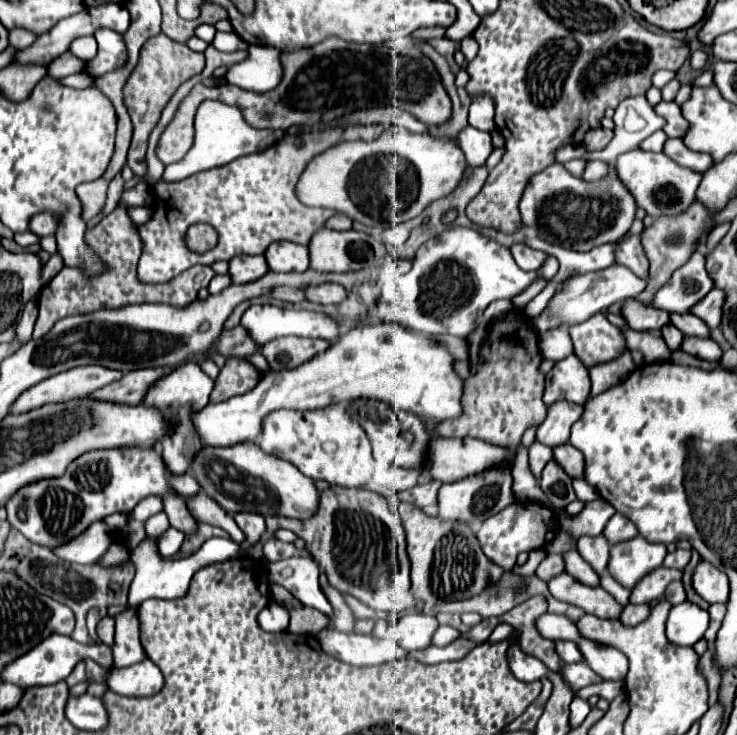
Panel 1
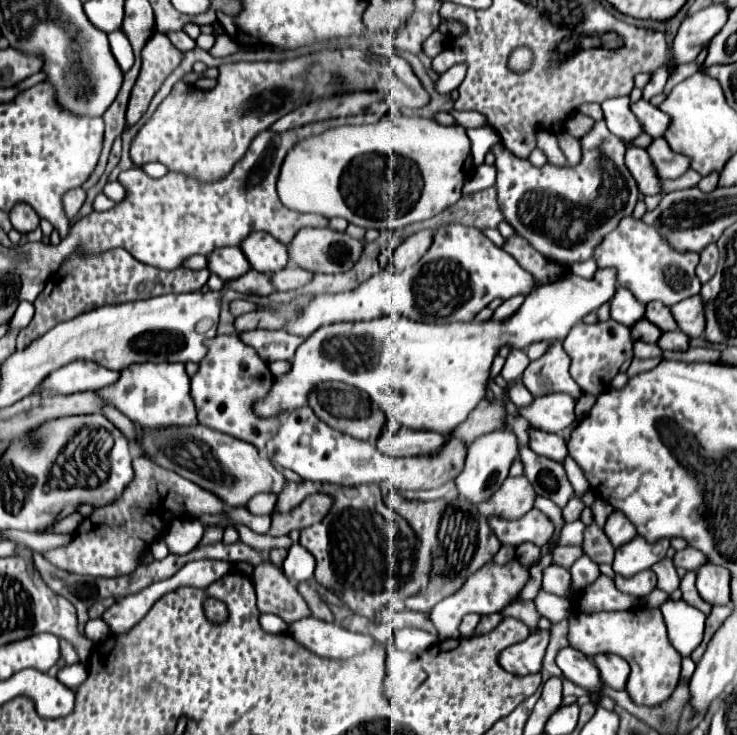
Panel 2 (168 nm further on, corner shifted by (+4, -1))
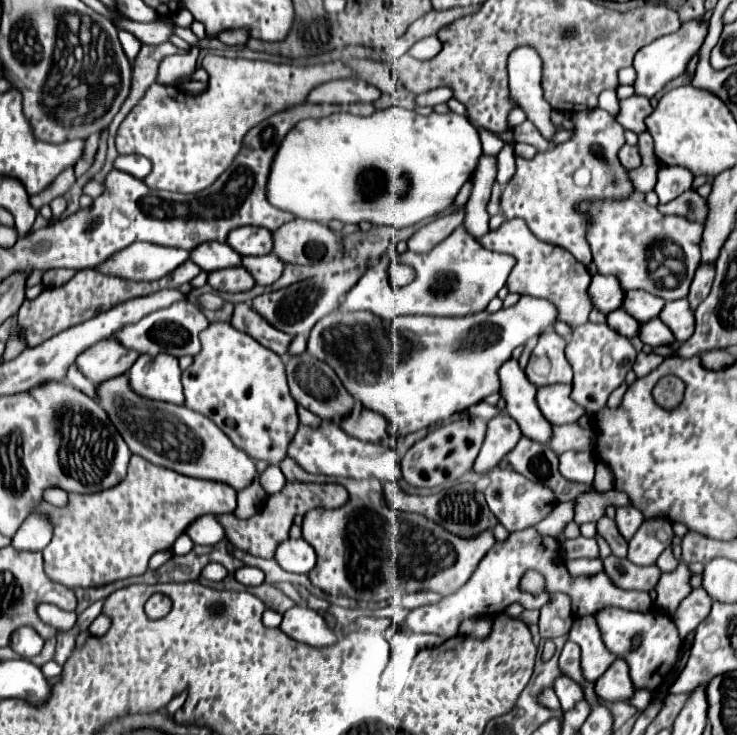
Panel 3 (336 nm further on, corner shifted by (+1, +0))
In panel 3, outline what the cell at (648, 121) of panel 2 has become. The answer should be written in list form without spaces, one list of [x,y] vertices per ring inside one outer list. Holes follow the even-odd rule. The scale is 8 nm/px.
[[[632,95],[628,99],[620,101],[620,115],[616,117],[616,121],[624,127],[630,129],[634,133],[642,133],[646,131],[644,119],[652,113],[652,105],[646,97],[640,95]]]

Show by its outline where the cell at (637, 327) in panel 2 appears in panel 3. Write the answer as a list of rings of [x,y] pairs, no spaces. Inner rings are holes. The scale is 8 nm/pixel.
[[[624,309],[612,311],[612,313],[608,315],[608,325],[614,327],[614,331],[618,331],[620,335],[624,335],[624,337],[628,337],[628,339],[636,337],[638,331],[640,331],[640,323],[638,323],[632,315],[628,315]]]

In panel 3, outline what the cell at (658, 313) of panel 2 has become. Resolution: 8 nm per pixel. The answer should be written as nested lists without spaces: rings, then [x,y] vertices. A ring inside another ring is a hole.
[[[626,291],[624,311],[630,313],[640,323],[660,317],[662,307],[664,307],[664,299],[658,299],[658,295],[650,295],[646,291]]]

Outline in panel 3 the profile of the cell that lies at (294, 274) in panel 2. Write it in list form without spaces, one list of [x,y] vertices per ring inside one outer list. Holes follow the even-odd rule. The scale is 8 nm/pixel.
[[[274,253],[262,257],[242,257],[242,267],[252,273],[258,285],[272,285],[284,273],[284,263]]]

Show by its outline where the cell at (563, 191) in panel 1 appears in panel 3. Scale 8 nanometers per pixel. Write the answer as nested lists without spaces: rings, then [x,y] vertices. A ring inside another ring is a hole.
[[[584,109],[574,117],[574,137],[562,145],[552,147],[546,153],[536,153],[532,159],[516,157],[516,173],[514,177],[506,183],[500,199],[500,207],[506,215],[506,219],[524,219],[528,229],[542,241],[558,245],[566,251],[570,251],[580,263],[590,265],[592,253],[590,245],[586,243],[586,227],[590,225],[590,215],[580,215],[578,203],[582,201],[602,201],[602,199],[628,199],[630,193],[634,193],[634,185],[630,183],[628,169],[618,163],[618,151],[626,143],[624,139],[624,127],[606,111],[602,109]],[[604,157],[604,159],[596,159]],[[584,171],[584,177],[576,179],[576,173]]]

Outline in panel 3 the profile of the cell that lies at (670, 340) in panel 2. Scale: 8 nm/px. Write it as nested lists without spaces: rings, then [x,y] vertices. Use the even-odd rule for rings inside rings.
[[[652,319],[648,323],[642,323],[640,325],[640,339],[652,347],[672,345],[676,341],[674,333],[660,319]]]

